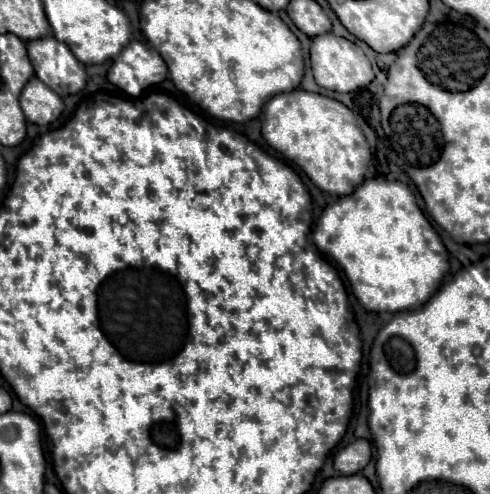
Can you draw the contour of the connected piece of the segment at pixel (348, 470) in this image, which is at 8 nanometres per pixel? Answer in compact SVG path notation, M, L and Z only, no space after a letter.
M356 440L334 456L334 468L340 474L358 474L364 470L364 466L370 462L370 458L372 458L370 442Z

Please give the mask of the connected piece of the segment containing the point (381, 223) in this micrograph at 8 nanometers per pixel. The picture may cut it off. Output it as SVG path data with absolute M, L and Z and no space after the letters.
M380 178L366 180L360 184L360 188L356 188L356 192L330 204L318 220L314 244L320 252L332 256L338 262L350 280L354 296L368 312L402 312L418 308L424 304L424 300L428 300L428 296L432 296L432 292L440 288L438 284L450 266L448 250L442 244L440 254L440 238L418 208L412 190L402 182L388 182Z

